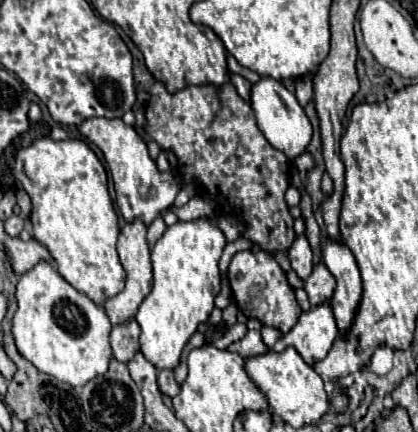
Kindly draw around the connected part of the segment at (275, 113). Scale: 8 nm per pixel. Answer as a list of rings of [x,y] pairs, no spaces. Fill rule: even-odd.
[[[265,77],[259,83],[255,83],[251,89],[251,109],[255,111],[259,129],[275,149],[283,151],[289,159],[299,157],[307,149],[311,141],[311,123],[303,107],[297,103],[295,95],[289,93],[279,81]]]

